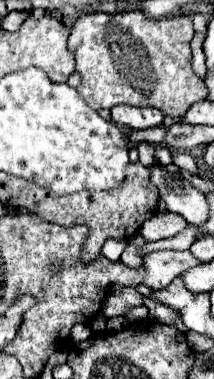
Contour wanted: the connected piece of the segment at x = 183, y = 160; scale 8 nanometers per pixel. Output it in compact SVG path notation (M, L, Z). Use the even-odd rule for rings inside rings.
M179 154L173 157L173 163L180 169L185 169L191 173L198 174L198 167L194 159L188 154Z

